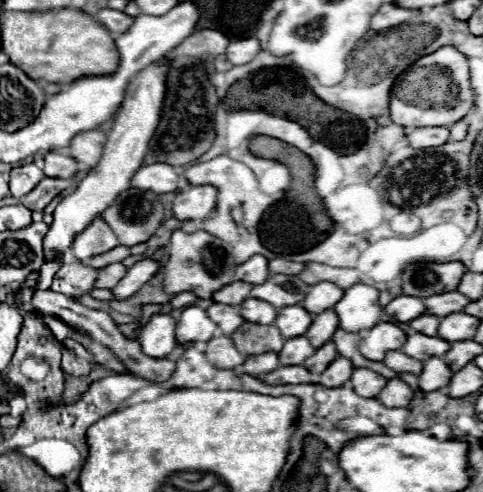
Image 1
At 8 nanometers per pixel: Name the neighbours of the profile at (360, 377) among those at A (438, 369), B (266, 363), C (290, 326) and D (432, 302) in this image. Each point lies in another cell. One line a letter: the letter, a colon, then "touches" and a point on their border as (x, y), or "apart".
A: apart
B: apart
C: apart
D: apart

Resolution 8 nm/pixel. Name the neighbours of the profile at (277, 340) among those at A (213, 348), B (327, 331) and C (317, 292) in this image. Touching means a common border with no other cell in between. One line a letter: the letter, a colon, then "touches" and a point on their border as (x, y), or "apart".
A: touches (236, 348)
B: apart
C: apart

